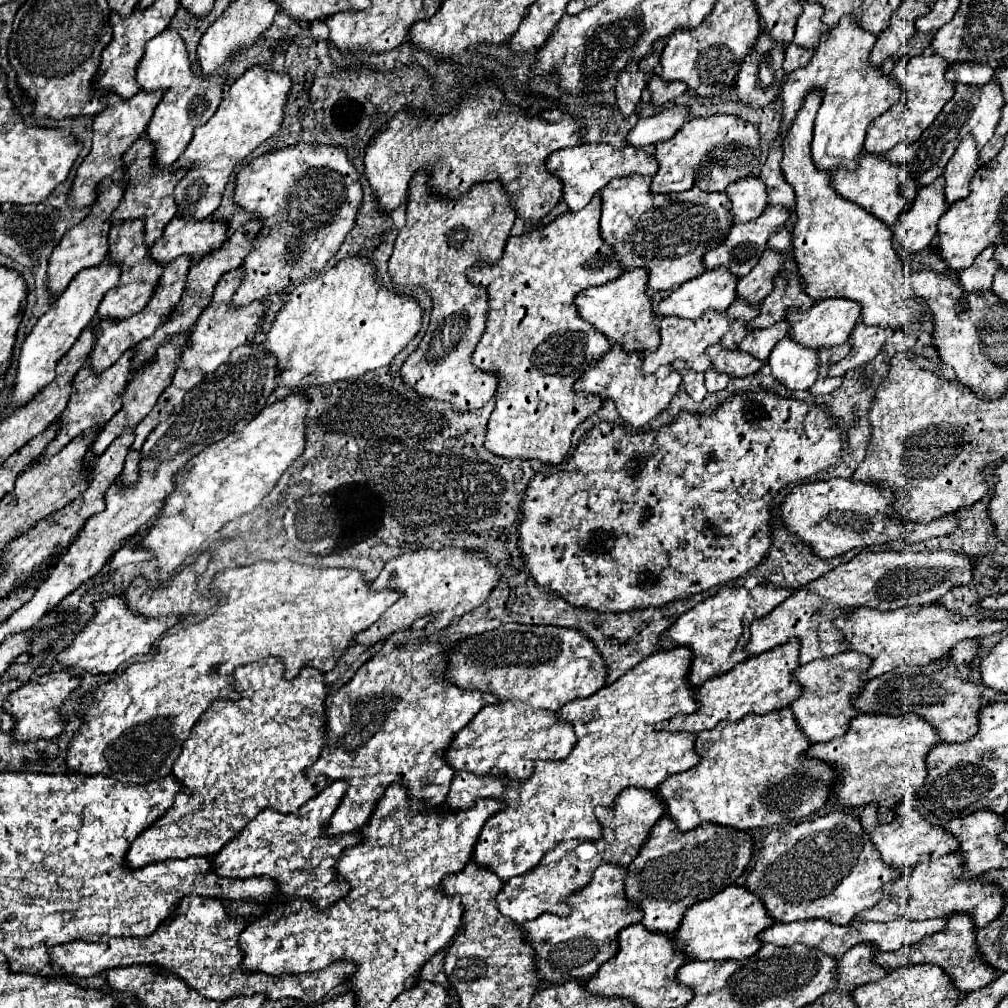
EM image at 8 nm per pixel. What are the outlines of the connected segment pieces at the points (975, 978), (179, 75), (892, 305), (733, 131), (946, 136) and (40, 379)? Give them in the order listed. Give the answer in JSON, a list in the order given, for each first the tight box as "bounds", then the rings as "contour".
[{"bounds":[874,912,998,992],"contour":[[[958,912],[952,914],[948,918],[948,926],[946,930],[926,936],[924,940],[916,942],[916,944],[906,944],[900,950],[894,952],[876,952],[874,962],[880,966],[886,966],[890,970],[896,968],[904,968],[904,966],[914,966],[914,964],[934,964],[934,966],[942,966],[948,970],[948,974],[954,978],[954,984],[960,992],[972,992],[972,990],[980,990],[986,984],[990,984],[998,972],[986,964],[980,956],[978,956],[978,944],[976,944],[976,926],[974,920],[970,916],[970,912]]]},{"bounds":[136,28,226,168],"contour":[[[166,28],[164,32],[156,34],[146,44],[146,54],[142,58],[142,64],[138,66],[136,80],[142,90],[160,90],[160,88],[168,90],[166,96],[162,98],[162,102],[158,104],[158,108],[148,124],[148,130],[146,130],[146,136],[158,144],[158,148],[156,148],[158,168],[168,168],[178,160],[178,156],[190,144],[194,128],[206,124],[218,110],[218,106],[222,102],[226,72],[196,76],[192,72],[192,64],[190,64],[188,50],[186,50],[182,36],[178,36],[176,30]]]},{"bounds":[782,90,922,330],"contour":[[[812,90],[804,98],[796,118],[792,120],[782,140],[782,174],[796,196],[796,220],[792,226],[792,248],[798,264],[798,274],[806,294],[820,298],[852,298],[862,304],[864,324],[874,324],[892,330],[916,328],[922,318],[922,308],[914,300],[908,274],[892,246],[892,230],[870,216],[858,204],[836,194],[832,188],[832,172],[818,170],[812,152],[814,118],[822,102],[822,92]]]},{"bounds":[652,114,762,192],"contour":[[[718,114],[688,120],[684,128],[670,140],[656,144],[654,156],[660,168],[652,178],[652,192],[684,192],[692,186],[698,186],[704,192],[724,192],[730,182],[752,174],[752,168],[758,166],[762,158],[762,150],[758,128],[752,122],[730,114]]]},{"bounds":[886,82,1006,178],"contour":[[[990,82],[990,84],[984,84],[984,86],[958,84],[956,94],[948,100],[948,104],[942,108],[942,112],[938,114],[934,124],[922,134],[922,138],[912,146],[892,148],[886,154],[886,158],[890,158],[890,162],[904,162],[910,168],[910,172],[914,174],[914,178],[920,178],[930,168],[932,168],[932,174],[936,170],[938,170],[938,174],[942,174],[942,168],[946,168],[948,160],[952,158],[954,150],[958,148],[958,144],[964,136],[972,134],[978,148],[984,148],[984,144],[994,136],[994,130],[998,126],[1000,112],[1002,112],[1004,104],[1006,102],[1004,102],[1002,88],[1000,88],[998,82]]]},{"bounds":[8,262,120,408],"contour":[[[110,262],[108,264],[98,264],[92,268],[84,268],[70,284],[68,288],[60,294],[60,298],[50,306],[50,310],[36,322],[32,332],[22,344],[20,350],[20,360],[18,360],[18,374],[16,374],[16,386],[12,390],[12,398],[8,408],[16,408],[32,400],[46,384],[54,380],[54,368],[58,360],[72,348],[72,344],[78,340],[82,330],[92,322],[96,316],[98,304],[102,302],[104,294],[112,290],[120,280],[120,266]]]}]

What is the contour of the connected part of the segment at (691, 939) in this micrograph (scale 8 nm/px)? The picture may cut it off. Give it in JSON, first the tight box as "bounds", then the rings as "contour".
{"bounds":[674,884,774,960],"contour":[[[734,884],[688,908],[674,934],[674,944],[680,952],[686,952],[690,960],[742,960],[754,956],[762,948],[758,934],[772,924],[774,920],[768,916],[762,900],[746,886]]]}

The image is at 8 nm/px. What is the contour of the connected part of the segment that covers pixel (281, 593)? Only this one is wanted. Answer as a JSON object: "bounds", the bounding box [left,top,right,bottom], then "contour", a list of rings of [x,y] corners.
{"bounds":[66,560,402,784],"contour":[[[292,560],[256,562],[242,568],[230,568],[216,574],[212,586],[226,596],[226,604],[222,604],[200,624],[190,624],[164,638],[152,662],[132,664],[118,678],[100,686],[92,696],[88,696],[88,702],[82,706],[86,724],[82,724],[72,738],[66,758],[70,772],[102,774],[122,782],[132,780],[132,784],[146,784],[168,776],[174,760],[182,752],[182,744],[190,736],[204,710],[218,698],[236,700],[240,696],[234,688],[234,670],[238,666],[258,662],[260,658],[268,656],[282,656],[286,666],[284,676],[288,680],[298,676],[304,666],[330,672],[346,654],[346,650],[356,644],[356,634],[370,628],[380,614],[384,614],[386,608],[390,608],[394,600],[402,596],[392,588],[382,592],[372,590],[370,580],[366,580],[358,570],[312,568]]]}

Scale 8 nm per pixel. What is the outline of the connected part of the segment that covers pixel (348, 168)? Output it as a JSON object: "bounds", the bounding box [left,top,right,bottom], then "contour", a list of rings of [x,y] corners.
{"bounds":[232,144,362,306],"contour":[[[296,144],[282,150],[266,152],[250,160],[250,164],[242,166],[236,178],[234,200],[238,206],[264,220],[264,228],[256,236],[252,250],[244,260],[244,280],[232,298],[234,306],[244,306],[254,300],[284,292],[284,288],[296,284],[298,278],[306,280],[330,262],[330,258],[342,246],[346,234],[356,224],[356,214],[362,204],[362,184],[360,174],[348,160],[346,148],[330,144]]]}

